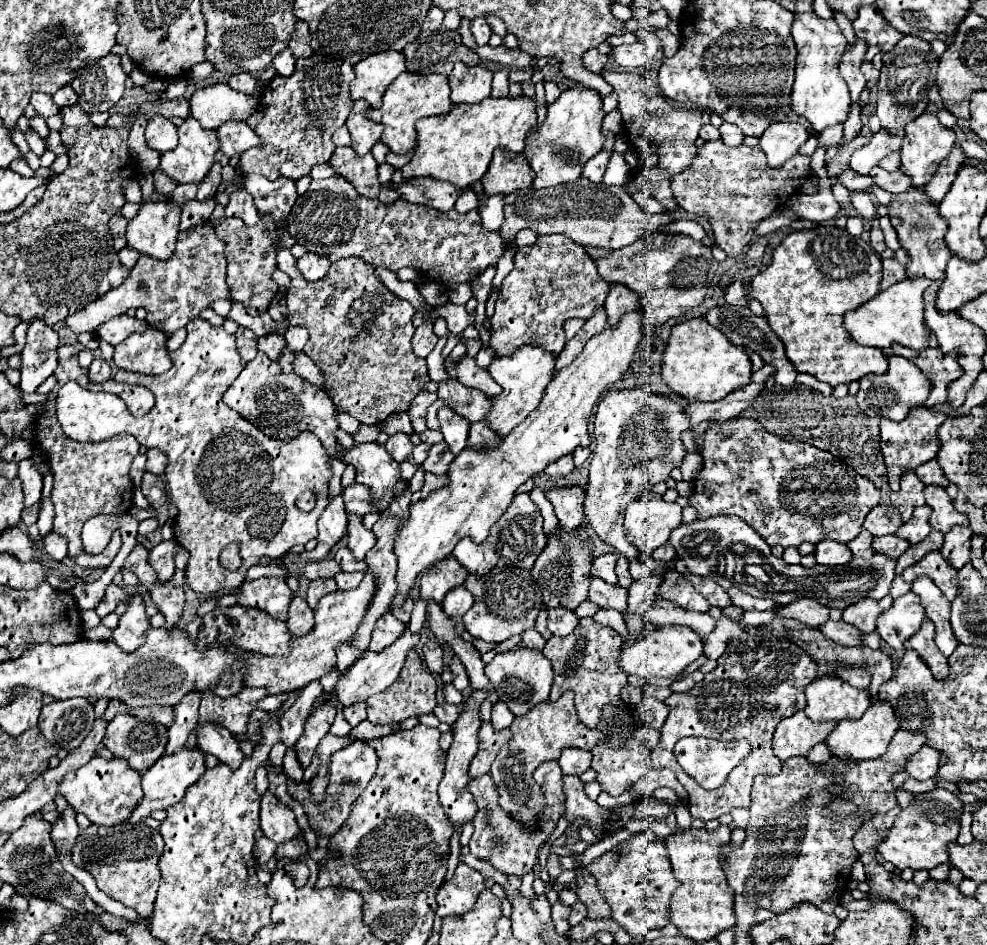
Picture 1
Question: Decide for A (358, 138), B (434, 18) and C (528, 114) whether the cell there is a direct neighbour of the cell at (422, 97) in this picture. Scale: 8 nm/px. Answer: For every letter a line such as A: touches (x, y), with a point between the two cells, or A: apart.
A: touches (375, 122)
B: apart
C: touches (425, 117)

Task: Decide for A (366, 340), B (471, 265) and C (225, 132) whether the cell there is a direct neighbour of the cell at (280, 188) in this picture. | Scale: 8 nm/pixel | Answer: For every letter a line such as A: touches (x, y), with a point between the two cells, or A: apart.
A: touches (269, 214)
B: touches (291, 207)
C: apart

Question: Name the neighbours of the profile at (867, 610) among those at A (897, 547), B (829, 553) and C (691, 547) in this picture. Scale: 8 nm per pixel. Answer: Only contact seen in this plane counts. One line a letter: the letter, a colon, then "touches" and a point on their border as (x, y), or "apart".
A: apart
B: apart
C: touches (866, 598)

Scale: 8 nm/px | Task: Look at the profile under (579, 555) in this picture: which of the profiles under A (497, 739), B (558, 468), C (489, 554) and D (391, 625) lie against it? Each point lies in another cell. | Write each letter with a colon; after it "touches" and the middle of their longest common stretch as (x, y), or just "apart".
A: apart
B: apart
C: touches (540, 552)
D: apart

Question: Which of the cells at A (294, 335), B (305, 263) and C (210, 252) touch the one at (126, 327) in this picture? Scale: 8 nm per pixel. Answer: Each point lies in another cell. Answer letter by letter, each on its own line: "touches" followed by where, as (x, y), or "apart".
A: apart
B: apart
C: touches (108, 320)

